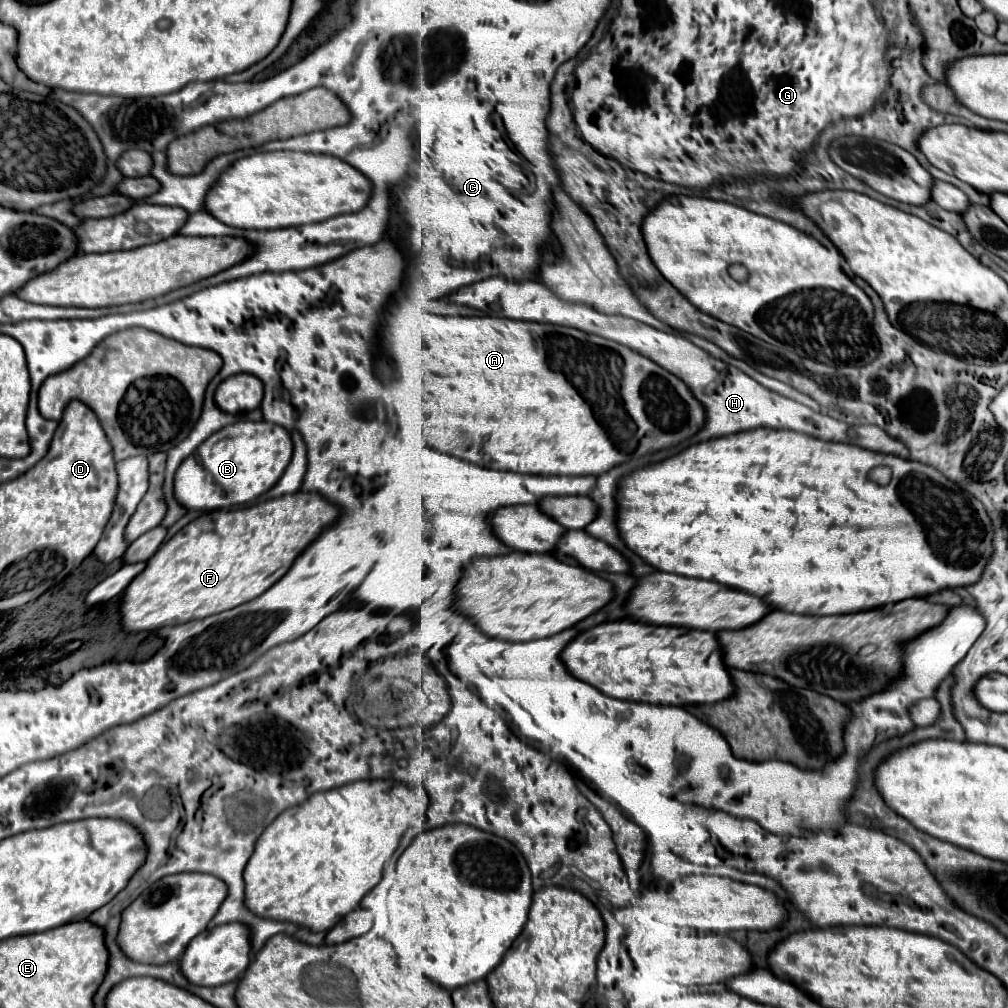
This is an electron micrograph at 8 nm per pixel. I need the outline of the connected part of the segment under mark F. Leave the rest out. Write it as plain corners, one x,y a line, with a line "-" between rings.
297,491
289,497
271,499
239,511
205,513
183,527
175,537
165,541
161,549
147,561
147,567
129,583
121,601
121,623
129,633
157,631
167,625
181,625
193,619
205,619
243,605
265,593
277,579
281,579
301,551
335,519
339,507
329,503
319,493

